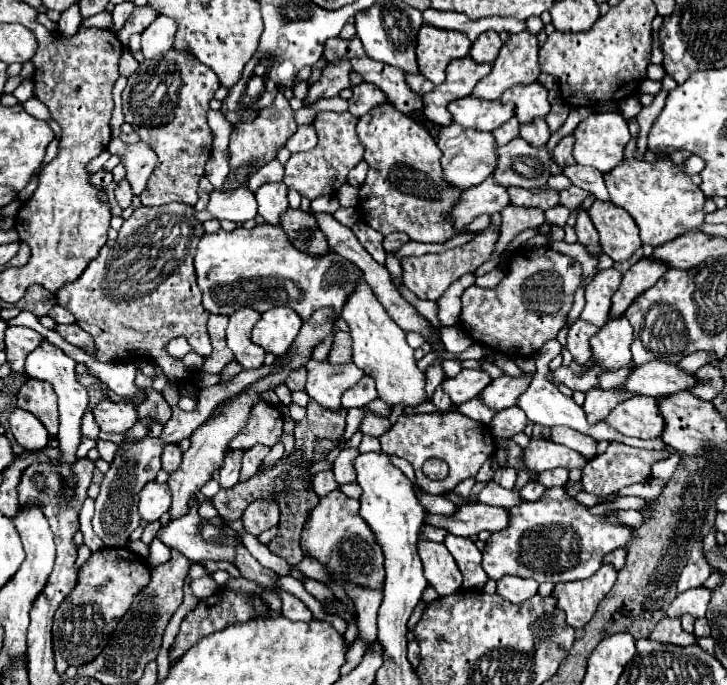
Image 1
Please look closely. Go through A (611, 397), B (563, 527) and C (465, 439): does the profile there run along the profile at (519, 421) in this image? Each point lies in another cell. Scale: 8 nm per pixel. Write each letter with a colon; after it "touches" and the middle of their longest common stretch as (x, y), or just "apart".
A: apart
B: apart
C: touches (490, 431)

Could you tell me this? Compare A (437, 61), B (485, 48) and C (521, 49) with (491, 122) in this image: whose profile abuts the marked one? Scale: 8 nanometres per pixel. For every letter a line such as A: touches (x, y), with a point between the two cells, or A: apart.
A: apart
B: apart
C: touches (483, 98)

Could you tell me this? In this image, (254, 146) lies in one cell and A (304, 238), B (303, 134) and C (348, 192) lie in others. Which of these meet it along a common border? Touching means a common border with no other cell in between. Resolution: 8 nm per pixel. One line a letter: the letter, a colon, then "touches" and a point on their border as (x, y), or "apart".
A: apart
B: touches (291, 134)
C: apart

